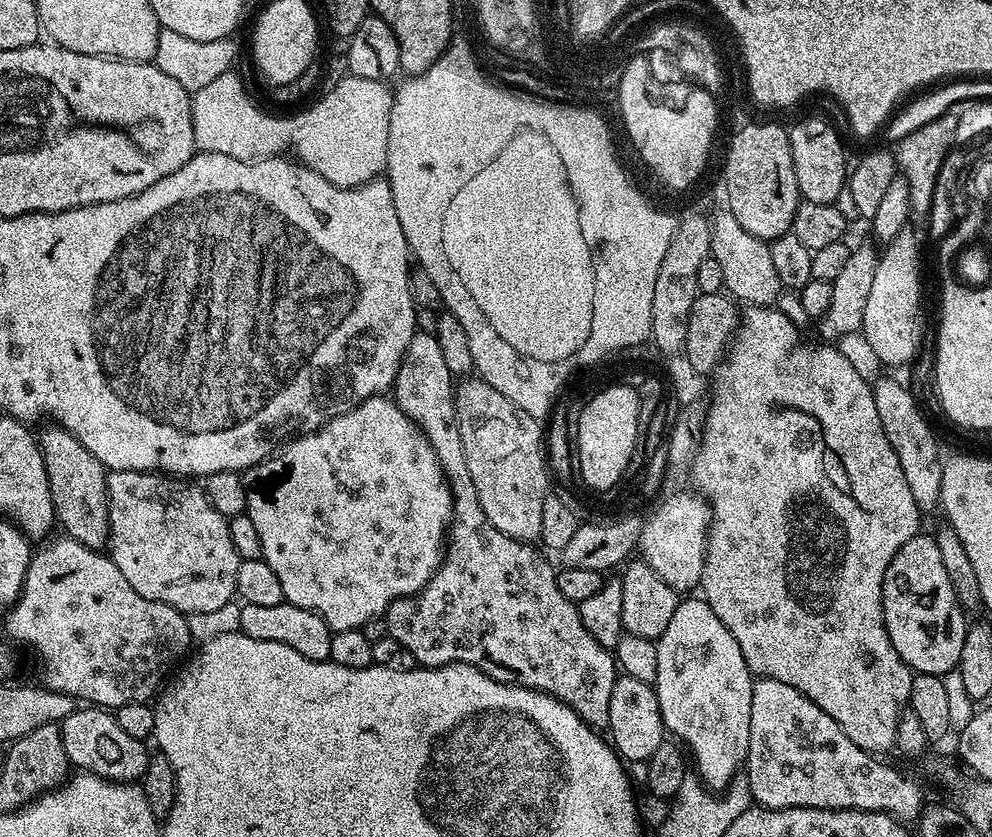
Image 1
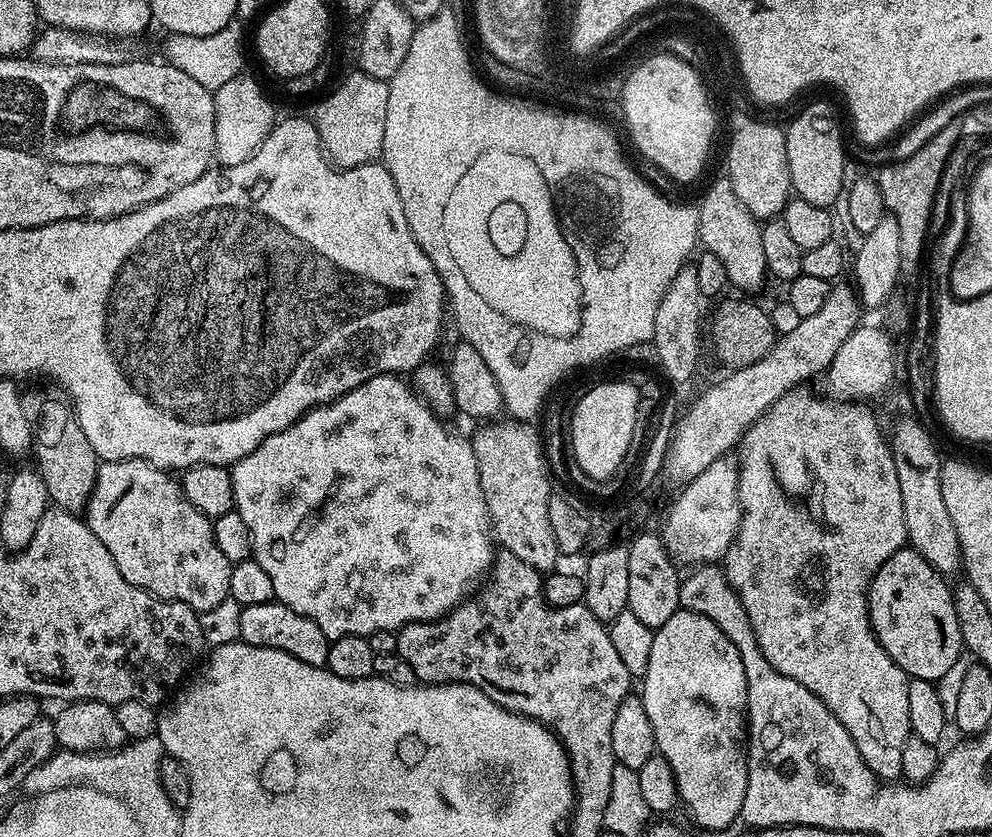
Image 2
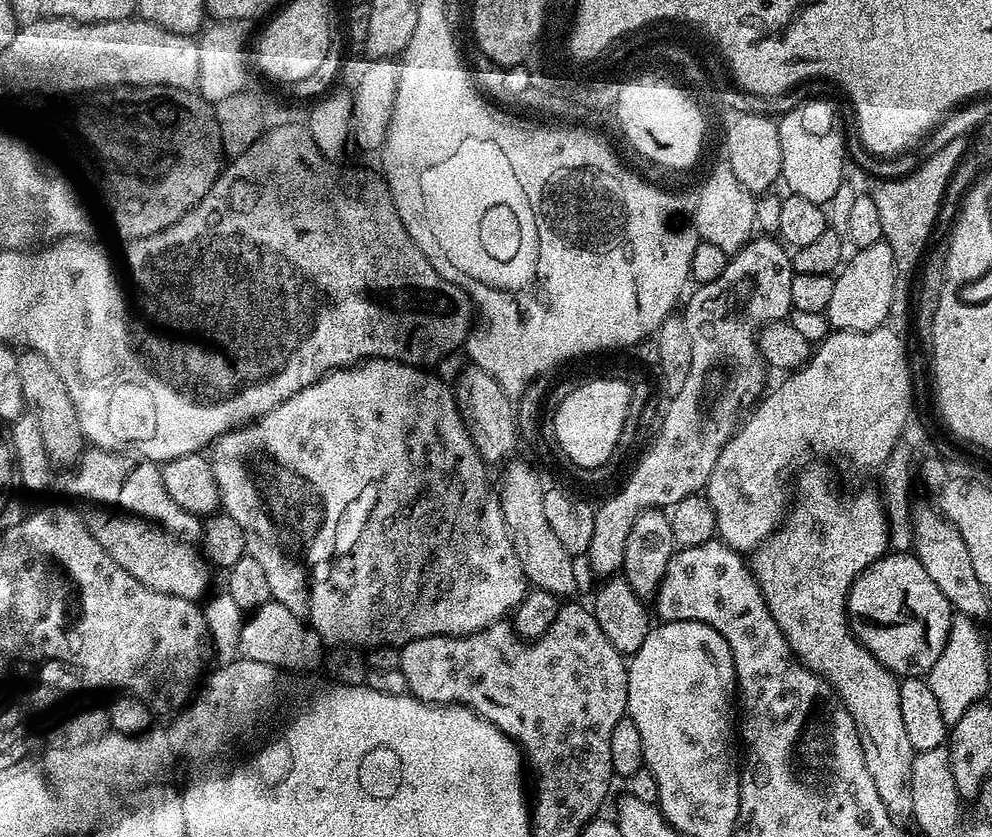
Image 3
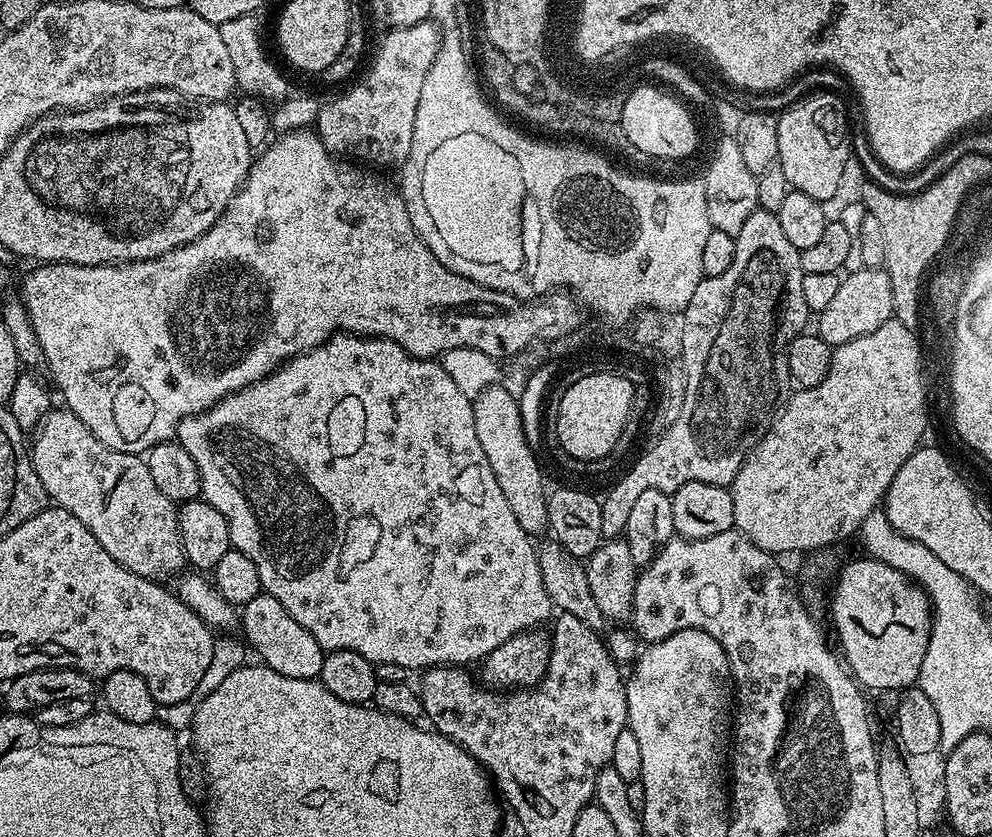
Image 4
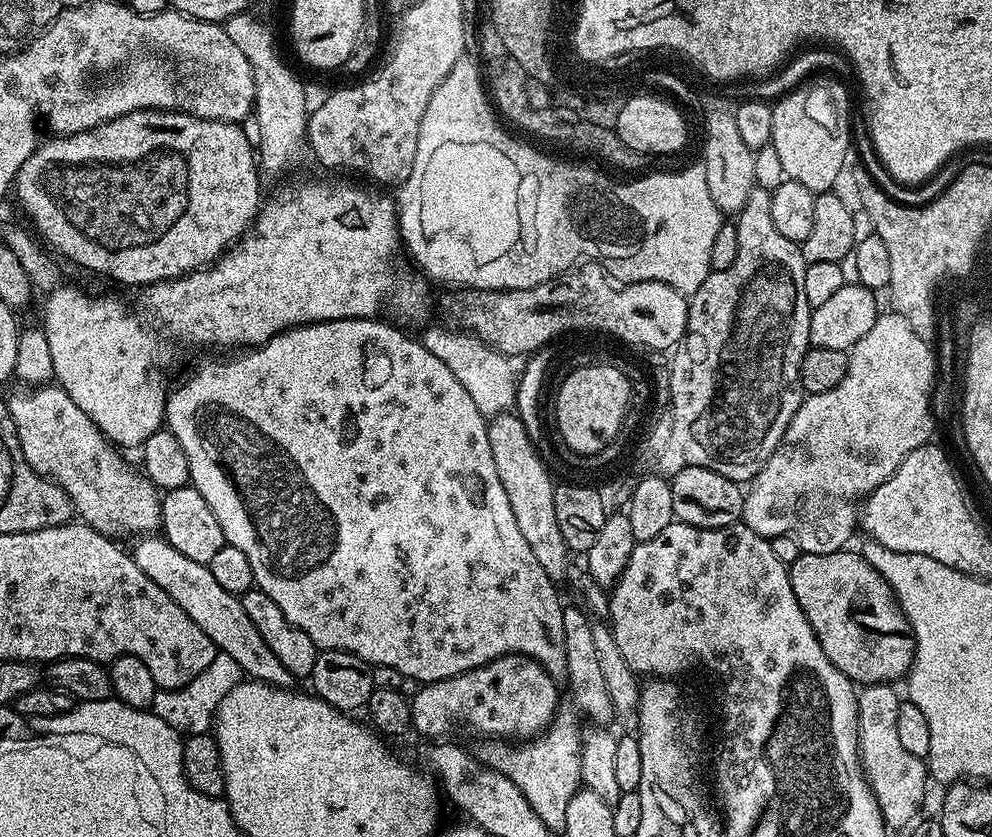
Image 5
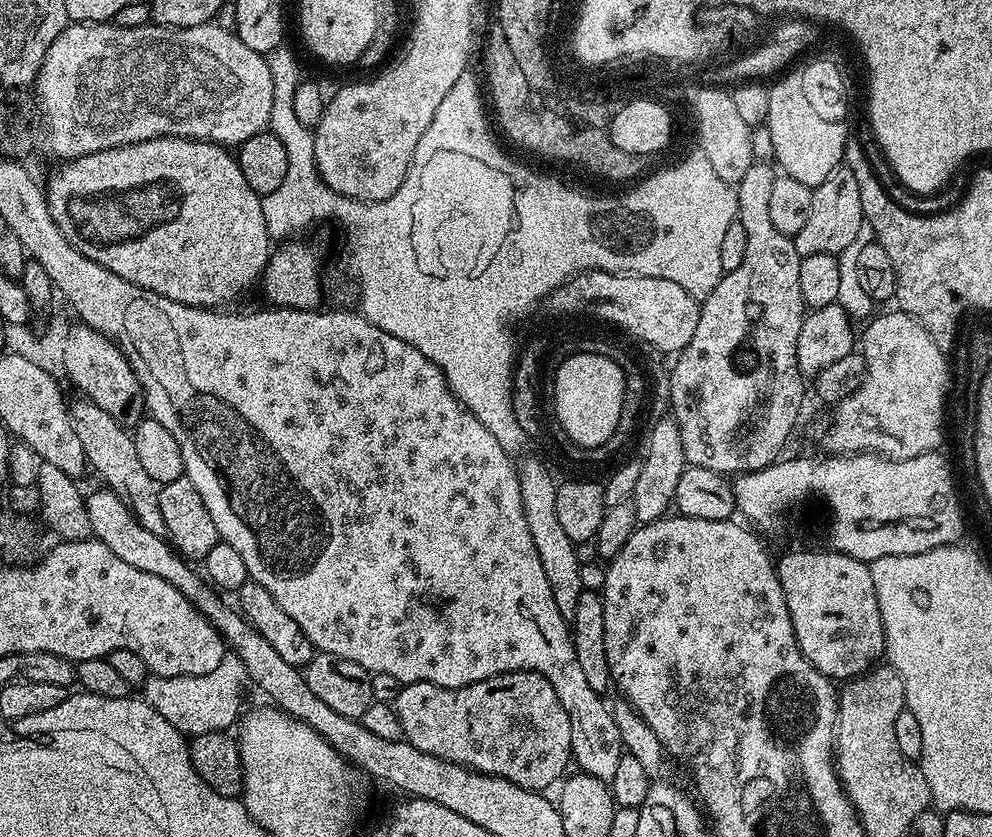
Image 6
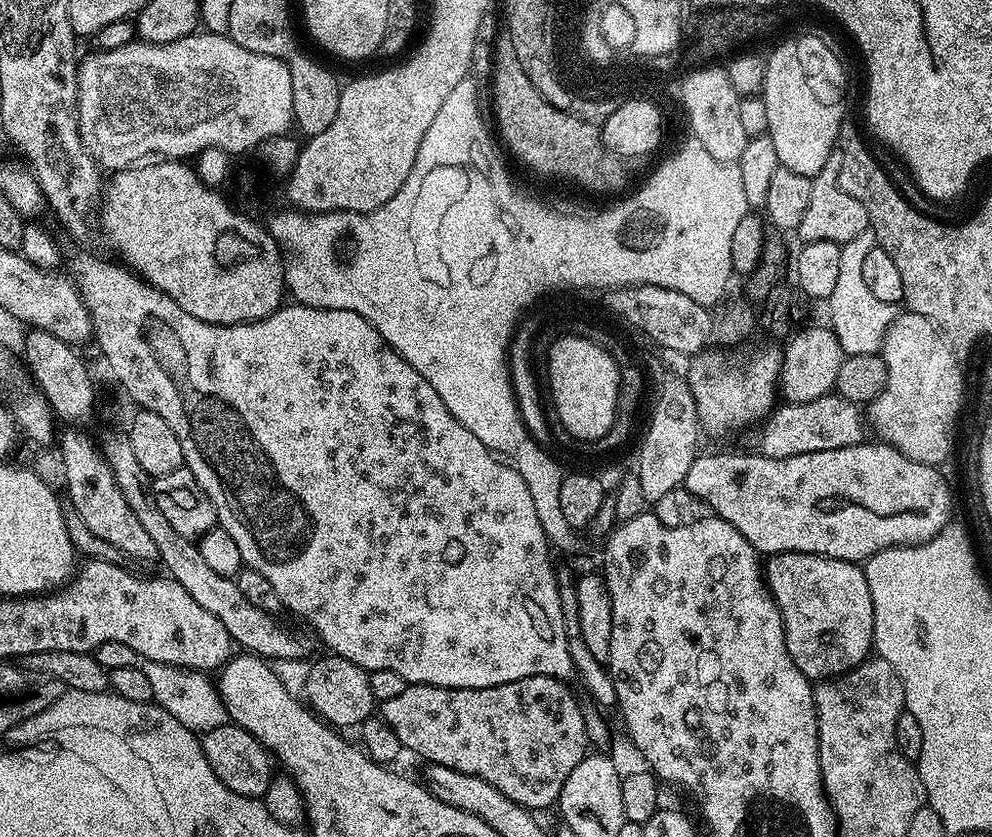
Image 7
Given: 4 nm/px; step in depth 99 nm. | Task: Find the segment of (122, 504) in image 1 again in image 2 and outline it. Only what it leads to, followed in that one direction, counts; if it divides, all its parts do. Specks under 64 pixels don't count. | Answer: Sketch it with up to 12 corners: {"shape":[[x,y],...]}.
{"shape":[[105,460],[88,529],[126,582],[229,597],[212,520],[163,468]]}

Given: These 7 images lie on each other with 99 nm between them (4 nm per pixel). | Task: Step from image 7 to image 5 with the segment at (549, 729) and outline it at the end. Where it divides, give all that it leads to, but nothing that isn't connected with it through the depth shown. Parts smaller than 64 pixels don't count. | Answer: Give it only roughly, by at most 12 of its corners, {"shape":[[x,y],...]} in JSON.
{"shape":[[499,656],[410,696],[411,727],[531,740],[558,715],[557,681]]}

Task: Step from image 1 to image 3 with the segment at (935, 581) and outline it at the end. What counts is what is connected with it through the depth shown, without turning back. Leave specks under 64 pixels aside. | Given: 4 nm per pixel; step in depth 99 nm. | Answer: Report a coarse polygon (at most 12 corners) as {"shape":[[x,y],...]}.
{"shape":[[892,550],[848,591],[850,630],[897,678],[923,677],[954,609]]}

